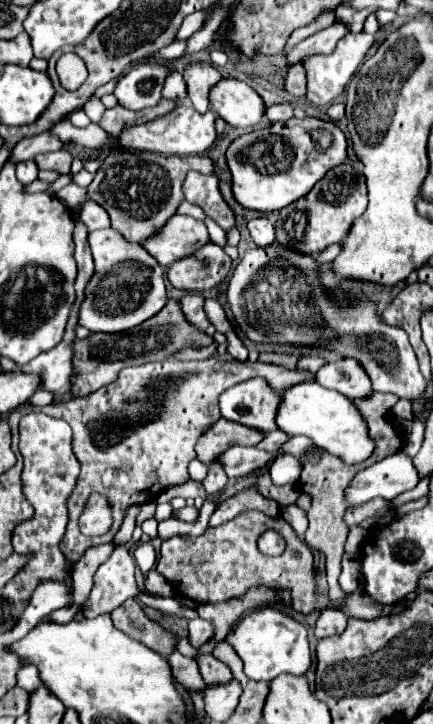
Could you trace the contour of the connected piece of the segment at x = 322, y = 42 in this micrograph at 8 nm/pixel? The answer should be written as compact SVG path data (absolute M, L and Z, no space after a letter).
M336 20L332 26L318 30L316 34L312 34L306 40L302 40L300 44L296 44L292 48L292 52L286 54L286 60L288 60L288 64L296 64L312 54L328 54L336 48L336 42L342 36L346 36L348 32L350 32L350 28L342 20Z

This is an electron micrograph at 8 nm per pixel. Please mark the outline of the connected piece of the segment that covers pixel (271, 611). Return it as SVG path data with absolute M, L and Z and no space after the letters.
M260 608L246 614L226 636L226 642L244 662L244 674L252 680L270 682L278 674L306 674L312 666L306 628L276 608Z

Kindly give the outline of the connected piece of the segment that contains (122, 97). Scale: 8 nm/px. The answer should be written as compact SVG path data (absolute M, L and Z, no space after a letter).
M146 62L134 66L124 78L120 78L114 96L120 106L128 110L142 110L148 106L156 106L162 100L162 88L166 78L170 76L172 66Z

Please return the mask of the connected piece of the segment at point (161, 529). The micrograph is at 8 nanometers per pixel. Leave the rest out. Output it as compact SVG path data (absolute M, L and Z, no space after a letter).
M212 498L204 500L204 506L198 510L198 518L194 522L180 522L174 518L162 520L158 524L158 534L162 540L172 536L200 536L208 526L208 516L212 514L212 508L216 508L216 502Z

